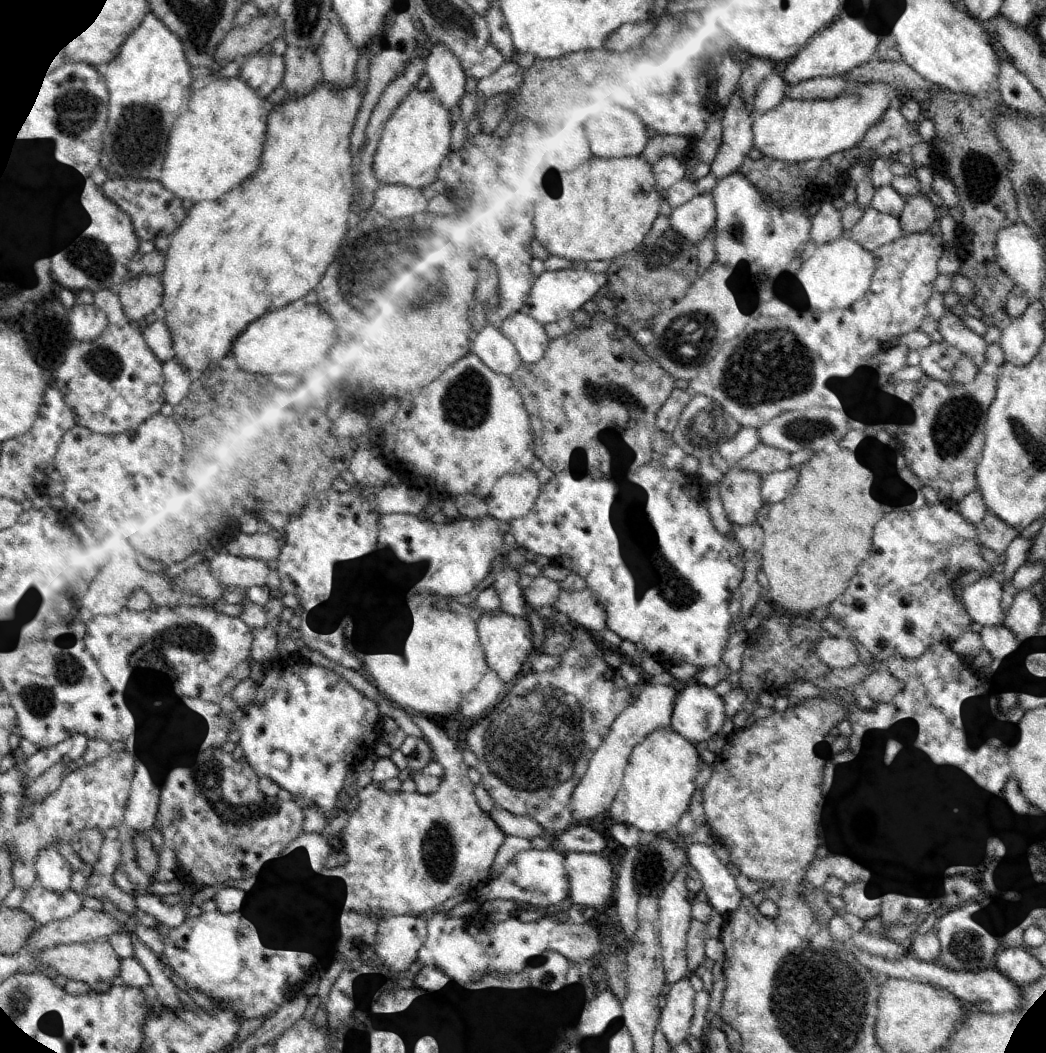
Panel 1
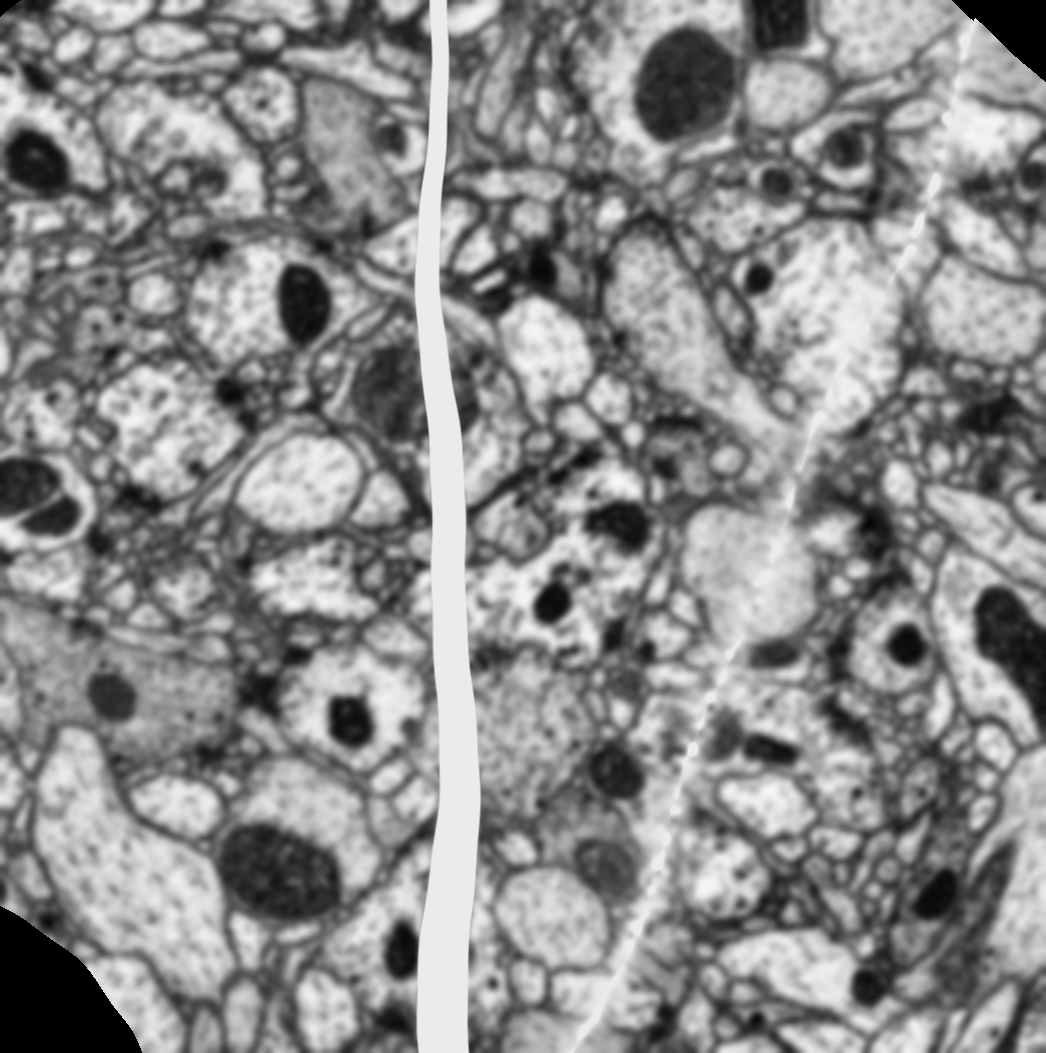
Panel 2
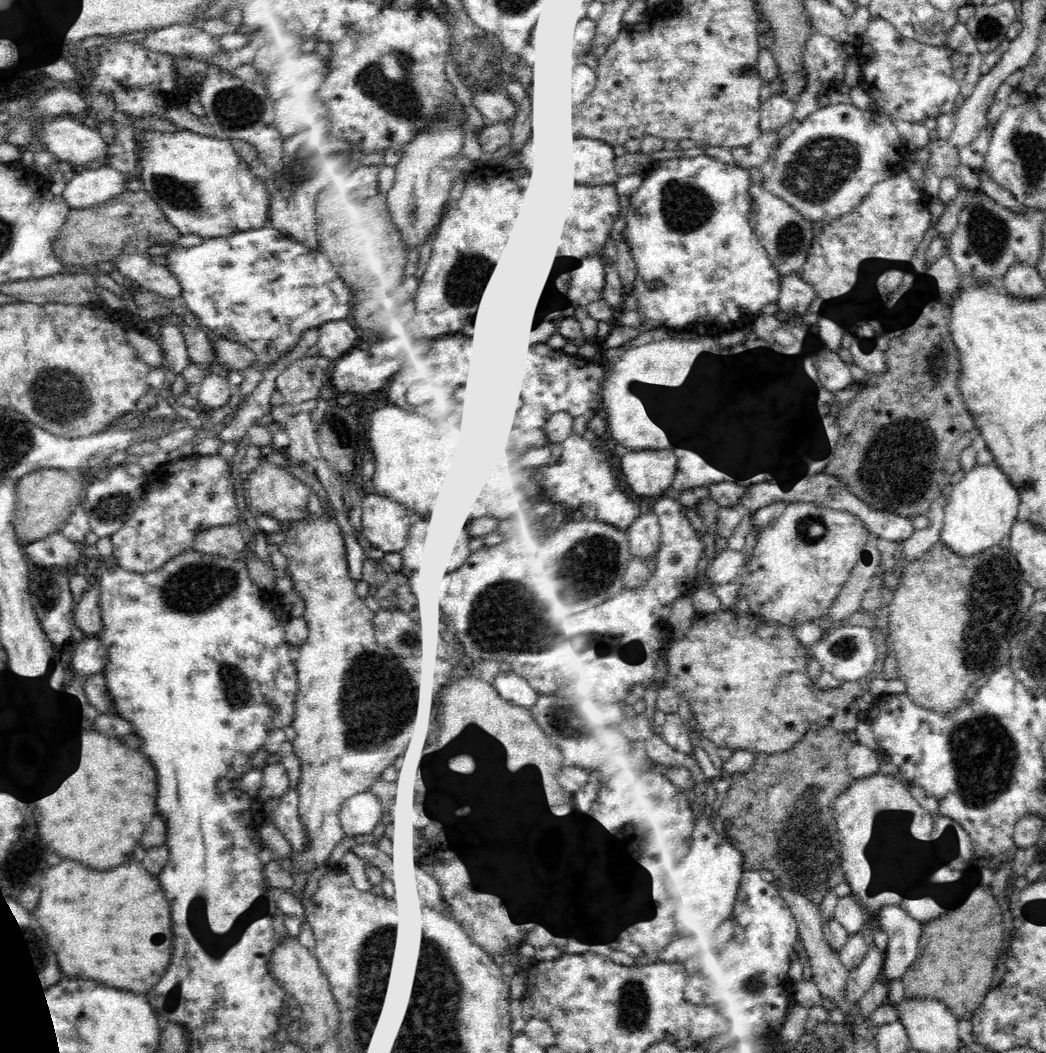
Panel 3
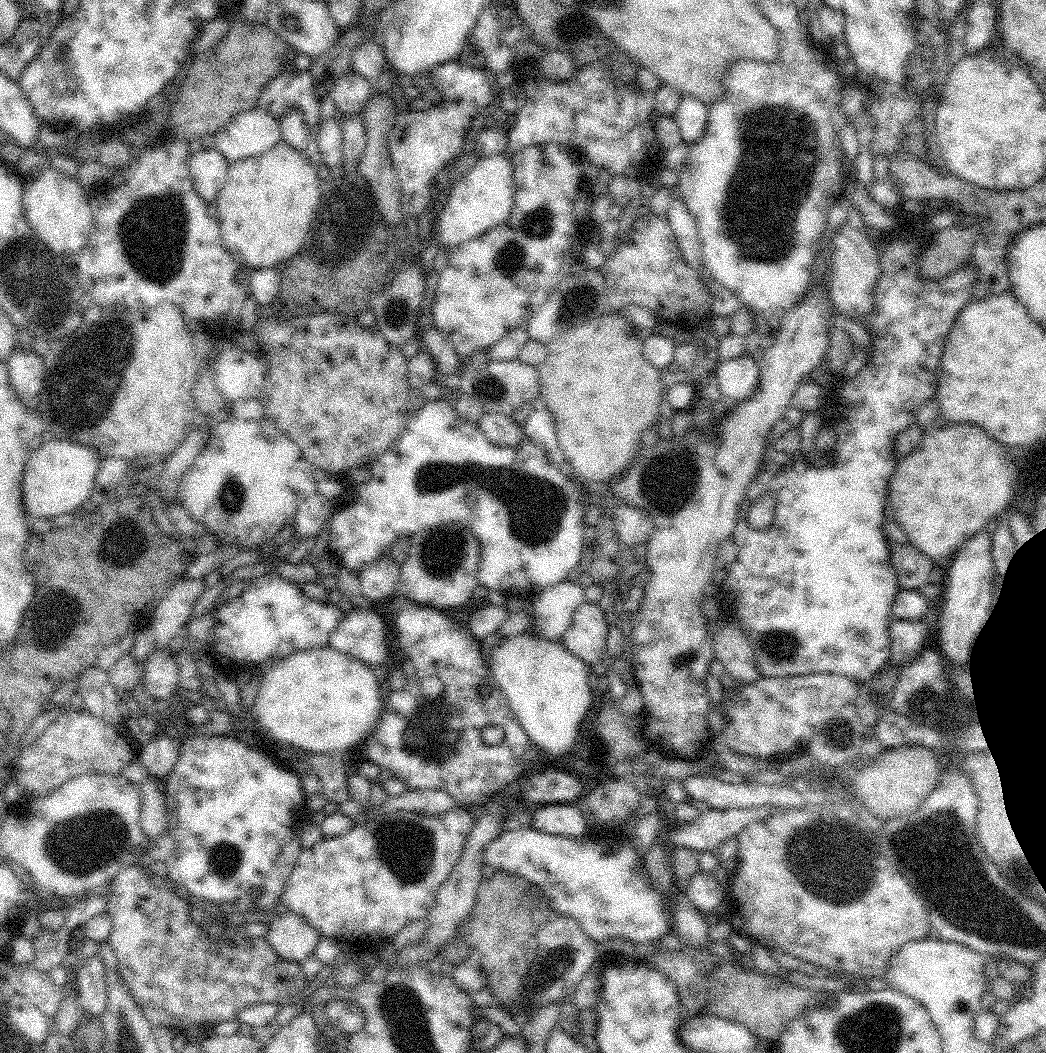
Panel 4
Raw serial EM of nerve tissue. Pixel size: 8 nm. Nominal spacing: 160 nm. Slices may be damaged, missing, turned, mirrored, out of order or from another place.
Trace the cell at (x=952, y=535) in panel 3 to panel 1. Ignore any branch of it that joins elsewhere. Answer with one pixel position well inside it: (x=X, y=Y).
(x=295, y=338)

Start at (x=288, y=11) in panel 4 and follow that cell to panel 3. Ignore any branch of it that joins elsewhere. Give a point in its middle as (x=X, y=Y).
(x=931, y=1028)

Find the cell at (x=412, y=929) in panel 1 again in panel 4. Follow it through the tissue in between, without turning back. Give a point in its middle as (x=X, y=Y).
(x=418, y=1037)

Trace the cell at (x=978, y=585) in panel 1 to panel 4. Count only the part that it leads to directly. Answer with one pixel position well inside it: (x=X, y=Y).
(x=738, y=377)

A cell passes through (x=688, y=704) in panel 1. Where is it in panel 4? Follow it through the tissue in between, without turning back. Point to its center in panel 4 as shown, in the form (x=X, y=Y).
(x=587, y=638)

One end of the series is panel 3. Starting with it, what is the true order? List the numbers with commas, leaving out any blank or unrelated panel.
3, 4, 2, 1

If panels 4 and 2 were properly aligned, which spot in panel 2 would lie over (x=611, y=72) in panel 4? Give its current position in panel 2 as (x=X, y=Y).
(x=946, y=839)

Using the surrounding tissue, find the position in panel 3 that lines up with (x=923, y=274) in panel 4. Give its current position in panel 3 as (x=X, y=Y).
(x=215, y=980)

